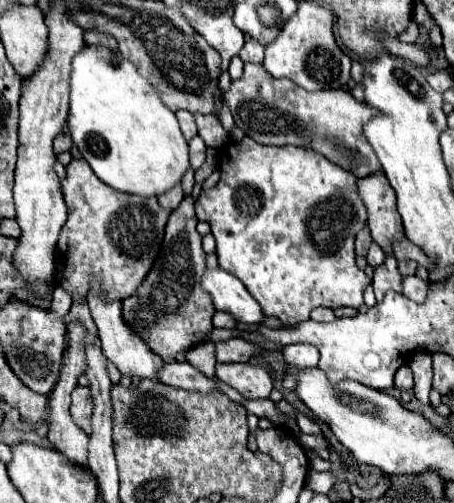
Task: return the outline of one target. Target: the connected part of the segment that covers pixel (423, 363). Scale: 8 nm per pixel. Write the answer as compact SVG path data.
M427 350L417 352L417 356L413 356L409 366L415 376L415 396L419 398L421 404L429 404L429 390L431 390L431 376L433 376L429 352Z

